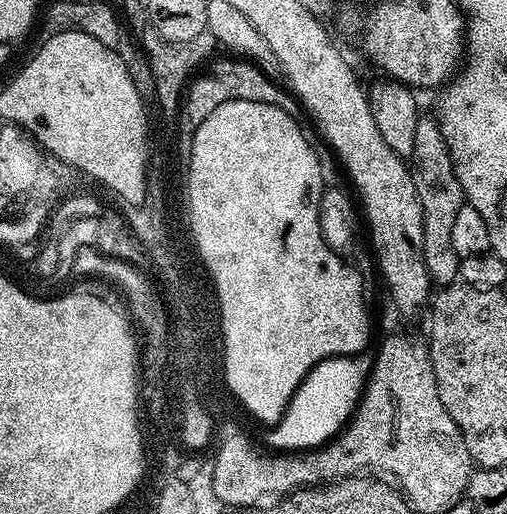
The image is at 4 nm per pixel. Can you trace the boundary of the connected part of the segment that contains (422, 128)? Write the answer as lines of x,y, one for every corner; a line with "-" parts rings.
418,117
411,169
423,212
423,264
427,264
430,283
438,287
452,286
458,281
460,274
457,273
463,266
463,260
451,244
451,227
459,208
466,205
466,200
463,188
459,184
459,176
455,176
455,164
451,160
449,145
443,138
441,125
437,123
436,117

